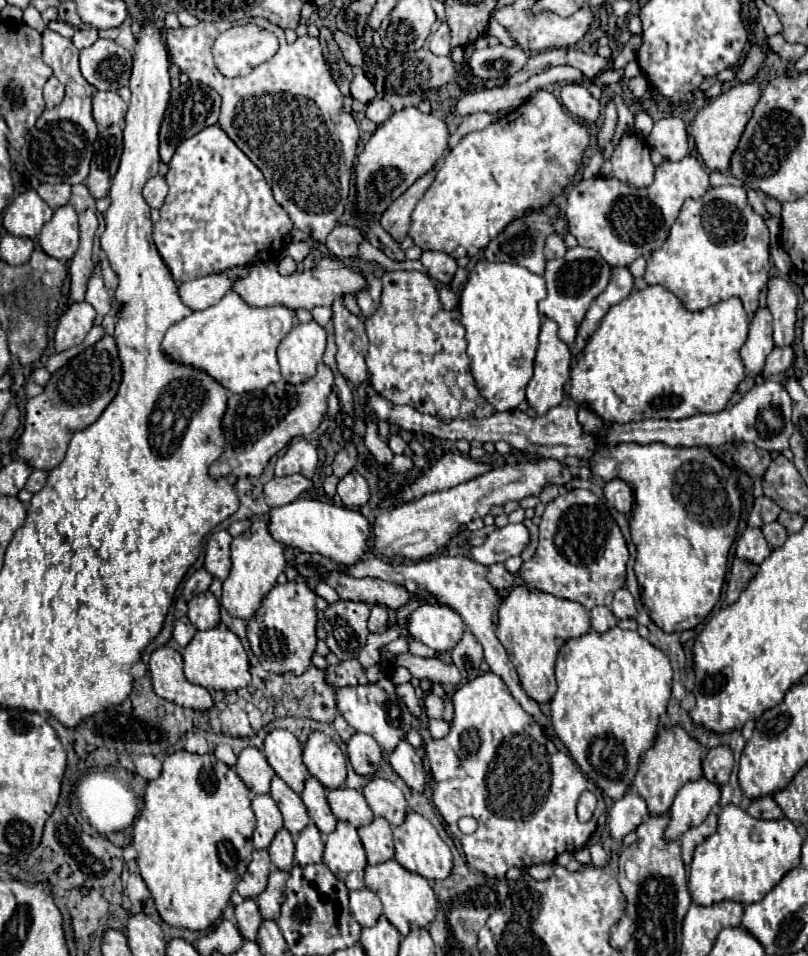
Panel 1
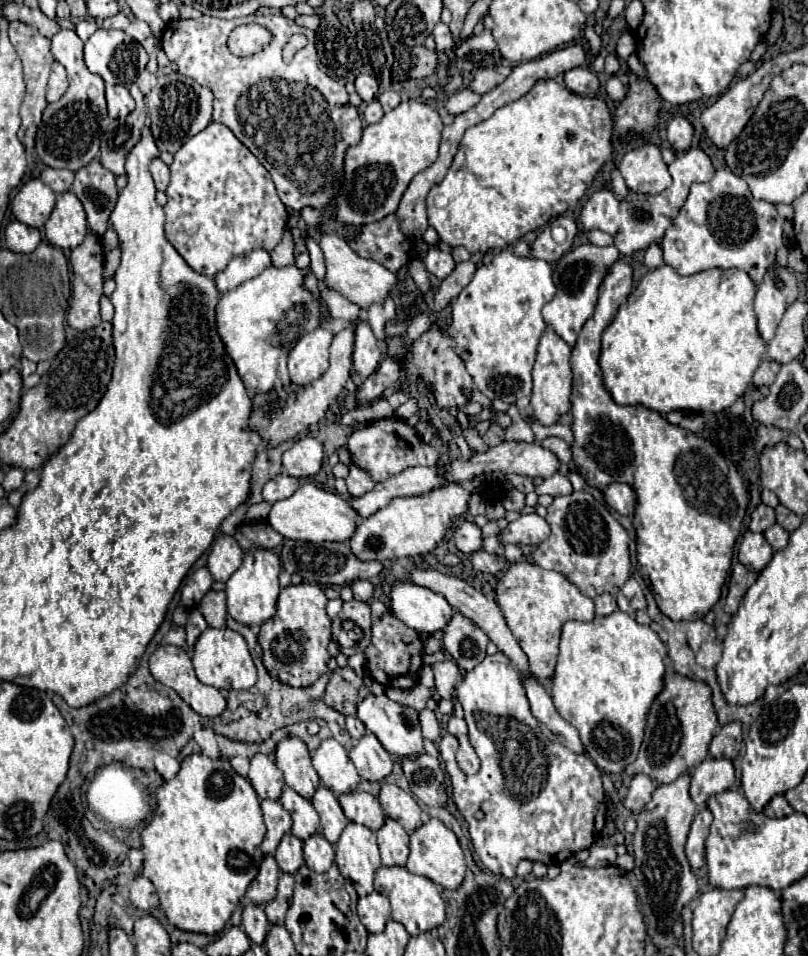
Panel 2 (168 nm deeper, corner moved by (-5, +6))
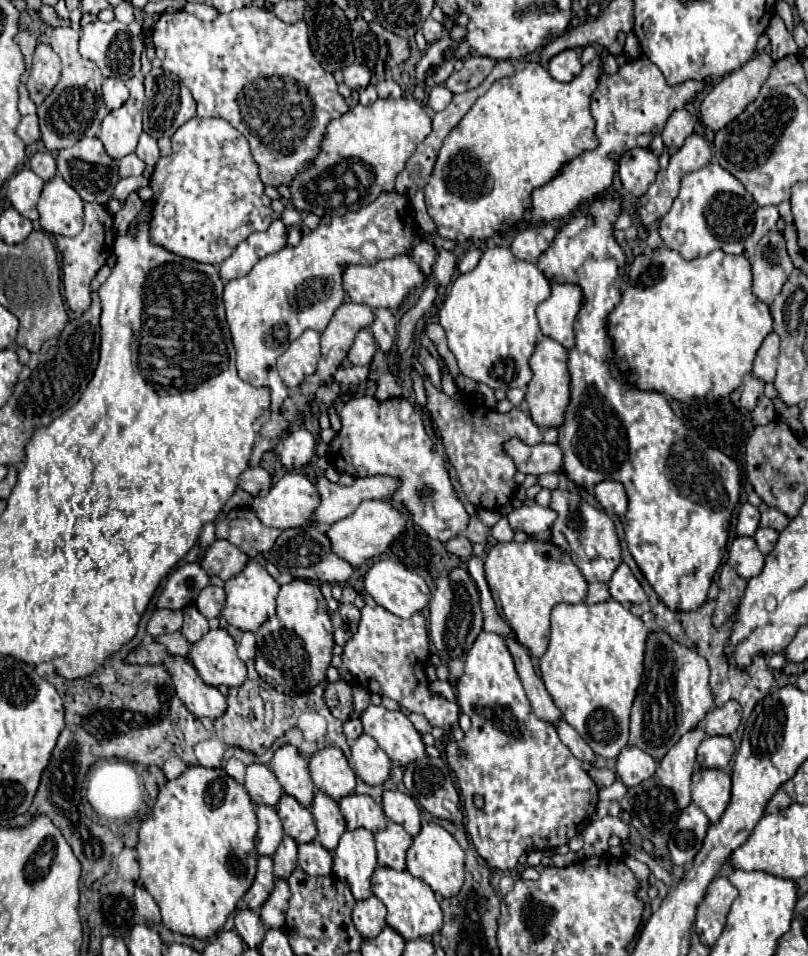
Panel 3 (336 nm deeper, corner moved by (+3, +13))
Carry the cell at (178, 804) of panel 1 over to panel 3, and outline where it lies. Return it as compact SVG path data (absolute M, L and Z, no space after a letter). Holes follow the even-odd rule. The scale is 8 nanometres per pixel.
M200 764L188 766L178 778L168 780L160 788L152 814L140 822L136 850L140 880L160 906L162 924L166 928L204 940L214 936L224 926L228 914L236 908L256 874L256 828L256 814L246 788L232 780L224 768L206 768Z

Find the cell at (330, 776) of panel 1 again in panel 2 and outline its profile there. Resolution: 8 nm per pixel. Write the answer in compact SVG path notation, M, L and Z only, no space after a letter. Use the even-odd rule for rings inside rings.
M326 739L320 743L320 747L312 753L312 765L322 783L336 795L350 793L360 783L360 775L346 749L334 739Z

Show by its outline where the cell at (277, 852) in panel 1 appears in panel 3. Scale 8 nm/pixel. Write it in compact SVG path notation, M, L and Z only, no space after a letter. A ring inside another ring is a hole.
M284 836L284 840L280 842L280 848L272 856L272 860L274 860L274 876L288 878L292 874L292 870L296 868L298 844L290 836Z

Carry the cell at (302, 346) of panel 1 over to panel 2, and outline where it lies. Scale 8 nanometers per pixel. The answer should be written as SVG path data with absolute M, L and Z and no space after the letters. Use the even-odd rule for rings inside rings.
M324 327L304 335L290 351L288 375L296 385L308 385L328 369L328 347L332 333Z

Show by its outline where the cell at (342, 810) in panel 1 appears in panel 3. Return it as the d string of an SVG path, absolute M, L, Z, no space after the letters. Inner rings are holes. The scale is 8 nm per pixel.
M348 794L338 804L340 804L340 810L346 818L346 826L350 830L362 826L370 832L380 832L388 824L382 806L378 802L374 802L370 796Z

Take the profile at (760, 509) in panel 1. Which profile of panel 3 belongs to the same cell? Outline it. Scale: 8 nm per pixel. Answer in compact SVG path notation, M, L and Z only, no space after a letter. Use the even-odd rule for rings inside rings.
M748 502L742 504L738 514L738 526L736 526L738 536L754 536L758 524L760 524L760 510Z

